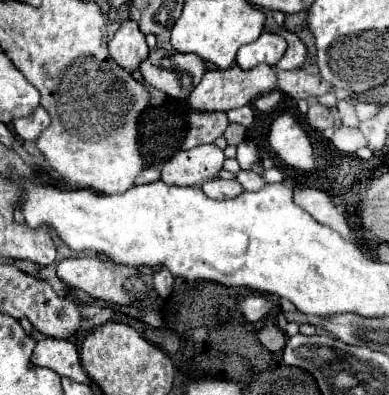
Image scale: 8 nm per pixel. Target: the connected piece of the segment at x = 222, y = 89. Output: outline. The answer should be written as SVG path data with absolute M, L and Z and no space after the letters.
M230 66L230 70L208 70L200 84L192 90L188 104L194 112L228 112L232 108L250 104L258 94L270 92L274 88L276 70L272 66L256 66L252 70L238 70L238 66Z

